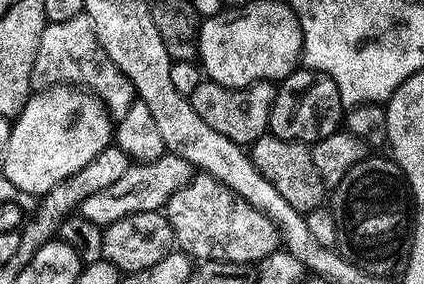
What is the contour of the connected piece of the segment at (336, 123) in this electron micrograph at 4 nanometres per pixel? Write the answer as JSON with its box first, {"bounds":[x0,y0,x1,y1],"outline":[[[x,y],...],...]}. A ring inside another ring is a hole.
{"bounds":[269,69,344,145],"outline":[[[299,69],[277,84],[278,92],[272,101],[269,134],[284,141],[313,145],[340,130],[344,123],[344,104],[340,89],[332,77],[319,71]]]}

